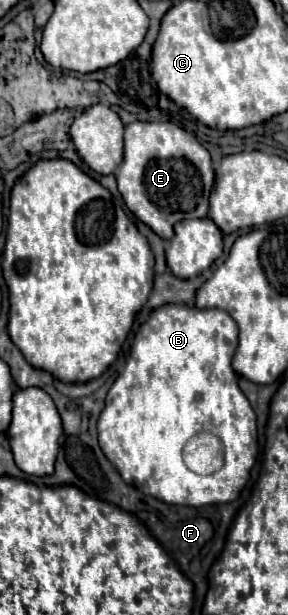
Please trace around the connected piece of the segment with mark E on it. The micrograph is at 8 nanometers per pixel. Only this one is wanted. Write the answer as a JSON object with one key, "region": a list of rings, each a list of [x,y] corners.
{"region":[[[132,122],[124,132],[124,160],[116,168],[118,190],[128,210],[160,238],[174,236],[174,224],[184,218],[206,218],[214,170],[208,150],[172,122]]]}

